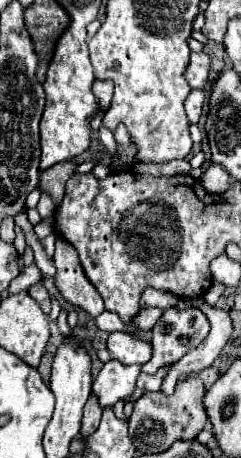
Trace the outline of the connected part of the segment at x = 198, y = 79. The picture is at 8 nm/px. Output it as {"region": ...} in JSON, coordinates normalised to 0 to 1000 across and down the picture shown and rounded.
{"region":[[[797,116],[788,142],[772,151],[772,177],[788,181],[788,190],[846,194],[871,151],[880,151],[880,142],[871,142],[871,129],[855,116]]]}

